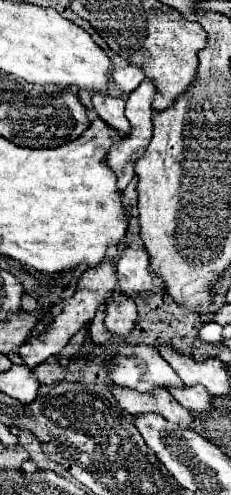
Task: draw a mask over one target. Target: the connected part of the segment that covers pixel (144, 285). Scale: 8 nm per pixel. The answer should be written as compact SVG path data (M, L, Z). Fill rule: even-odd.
M126 248L116 262L118 286L124 296L144 294L144 290L152 288L152 272L150 272L150 258L146 250Z

